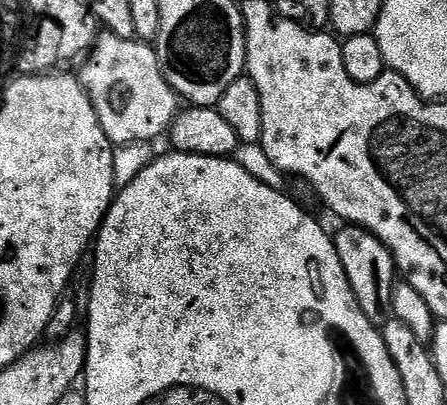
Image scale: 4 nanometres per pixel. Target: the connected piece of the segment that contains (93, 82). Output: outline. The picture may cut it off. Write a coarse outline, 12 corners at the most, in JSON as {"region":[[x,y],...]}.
{"region":[[105,32],[79,71],[112,144],[179,115],[156,47]]}

